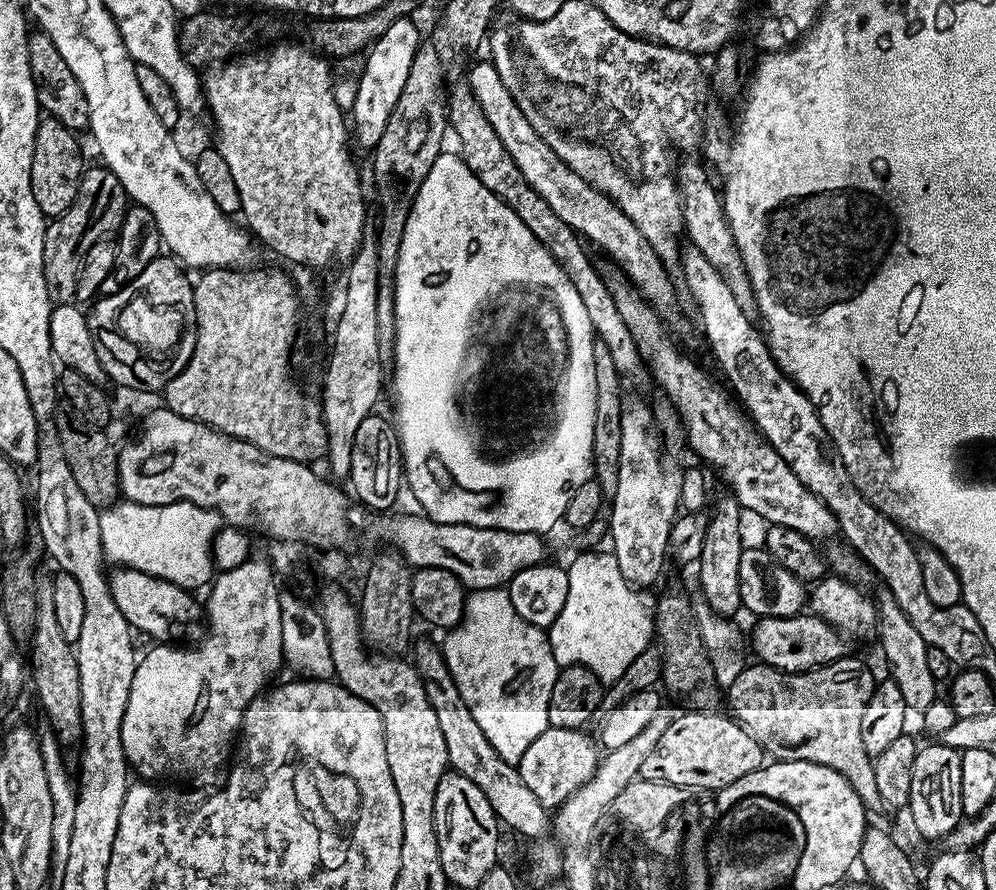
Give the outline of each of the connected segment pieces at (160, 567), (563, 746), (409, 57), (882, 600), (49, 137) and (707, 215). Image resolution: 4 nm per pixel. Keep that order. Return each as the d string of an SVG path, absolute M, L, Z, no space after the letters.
M189 500L166 506L117 502L101 511L100 525L104 558L109 565L145 572L189 590L197 590L204 583L205 587L213 579L214 545L225 523L212 508L203 508Z
M549 726L542 734L538 734L538 738L534 738L534 742L530 742L530 746L526 746L526 754L522 754L518 761L520 777L544 808L555 810L565 804L596 773L598 744L586 733L578 728Z
M401 18L388 27L386 34L378 38L367 49L363 57L364 69L360 72L360 81L356 84L356 97L352 100L350 120L356 123L354 140L367 150L375 149L378 138L382 138L382 130L386 130L386 118L390 118L390 110L394 110L394 102L398 102L402 94L402 86L406 86L406 77L410 74L410 66L414 63L414 54L422 43L422 35L416 29L415 19Z
M887 590L875 593L874 599L880 610L878 641L880 640L880 648L888 659L888 668L892 671L889 672L890 678L898 686L898 690L902 690L902 698L909 709L913 713L923 714L926 706L930 706L930 702L938 699L936 692L938 681L934 678L934 674L930 674L930 666L926 663L928 643L922 638L922 634L918 634L918 630L914 630L910 618L902 614L898 602L894 602L894 598Z
M51 118L41 119L38 134L34 138L34 166L30 166L30 186L34 190L34 202L38 202L38 210L42 210L46 218L63 214L78 194L86 163L76 140L79 140L77 133L62 122Z
M688 160L684 165L678 168L678 183L680 185L680 205L682 207L682 226L686 231L686 236L690 239L691 247L702 250L706 254L706 262L718 270L730 286L730 294L738 302L738 306L744 312L751 313L754 308L752 298L752 287L750 278L746 274L744 265L744 256L738 250L736 239L734 238L728 220L724 216L724 202L721 193L712 185L712 180L708 177L708 172L696 160Z

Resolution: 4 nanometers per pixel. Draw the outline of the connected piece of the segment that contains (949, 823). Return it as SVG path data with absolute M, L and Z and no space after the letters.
M928 742L917 751L914 758L914 778L910 781L910 798L906 809L907 815L912 815L912 824L928 840L943 841L965 819L962 810L962 762L960 752L955 748L939 742Z

